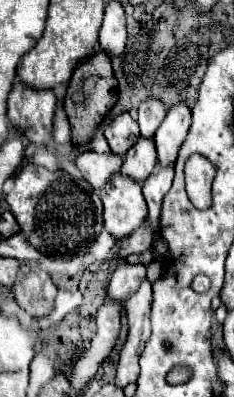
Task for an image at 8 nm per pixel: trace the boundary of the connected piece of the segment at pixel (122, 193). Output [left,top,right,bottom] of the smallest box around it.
[102,174,148,240]

